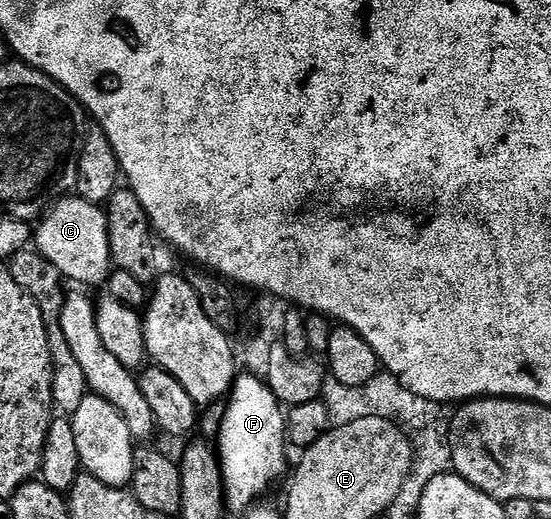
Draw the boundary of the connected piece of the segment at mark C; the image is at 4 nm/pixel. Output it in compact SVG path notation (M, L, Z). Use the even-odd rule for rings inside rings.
M79 195L62 197L40 218L35 229L35 245L61 272L62 278L78 281L78 286L104 286L111 272L109 219L100 205L92 205Z

